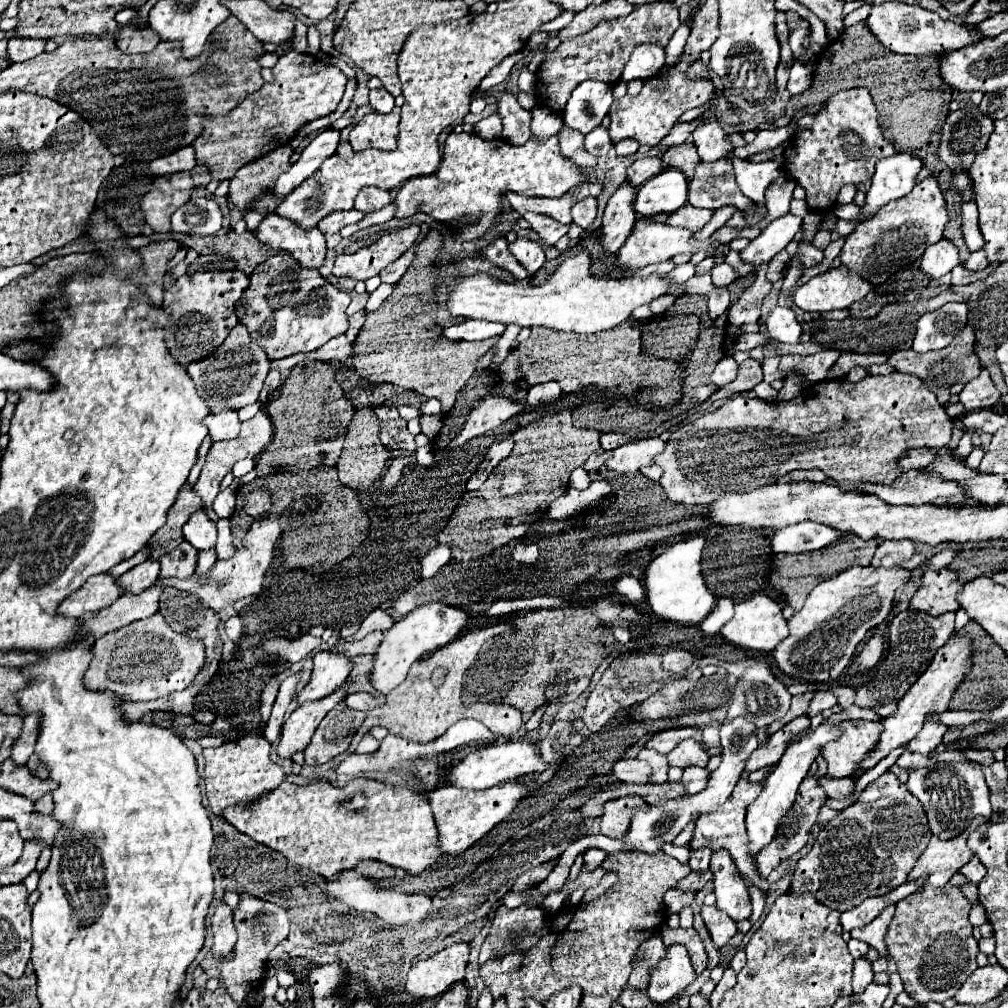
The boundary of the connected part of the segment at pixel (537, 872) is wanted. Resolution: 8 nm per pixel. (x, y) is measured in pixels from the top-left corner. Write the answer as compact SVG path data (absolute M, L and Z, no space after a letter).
M551 859L551 861L547 861L547 863L541 863L541 865L537 865L537 867L525 871L525 873L519 877L519 881L511 887L511 891L517 891L517 889L525 887L525 885L531 883L531 881L541 881L541 879L545 879L545 877L551 873L551 869L555 867L555 863L557 863L557 859Z

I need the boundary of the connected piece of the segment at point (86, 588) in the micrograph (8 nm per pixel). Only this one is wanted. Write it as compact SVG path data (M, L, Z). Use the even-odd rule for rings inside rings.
M99 573L93 575L79 591L71 593L59 605L59 613L79 619L87 611L99 611L103 607L109 607L119 595L121 589L117 589L117 579L111 573Z

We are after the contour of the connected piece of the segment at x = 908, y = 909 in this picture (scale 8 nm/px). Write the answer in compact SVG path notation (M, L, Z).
M947 883L941 889L923 889L913 897L897 903L897 911L889 925L885 943L889 957L897 963L897 971L905 985L905 993L919 1005L951 999L963 981L977 969L977 941L969 923L971 903L959 887Z

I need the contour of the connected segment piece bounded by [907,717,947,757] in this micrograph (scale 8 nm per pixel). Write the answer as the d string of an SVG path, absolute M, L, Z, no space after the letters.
M937 717L927 719L925 725L923 725L923 729L921 729L921 733L919 733L913 741L909 741L907 749L913 751L913 753L921 753L921 755L929 757L929 753L931 753L937 745L942 743L945 729L947 729L945 725L937 723Z

